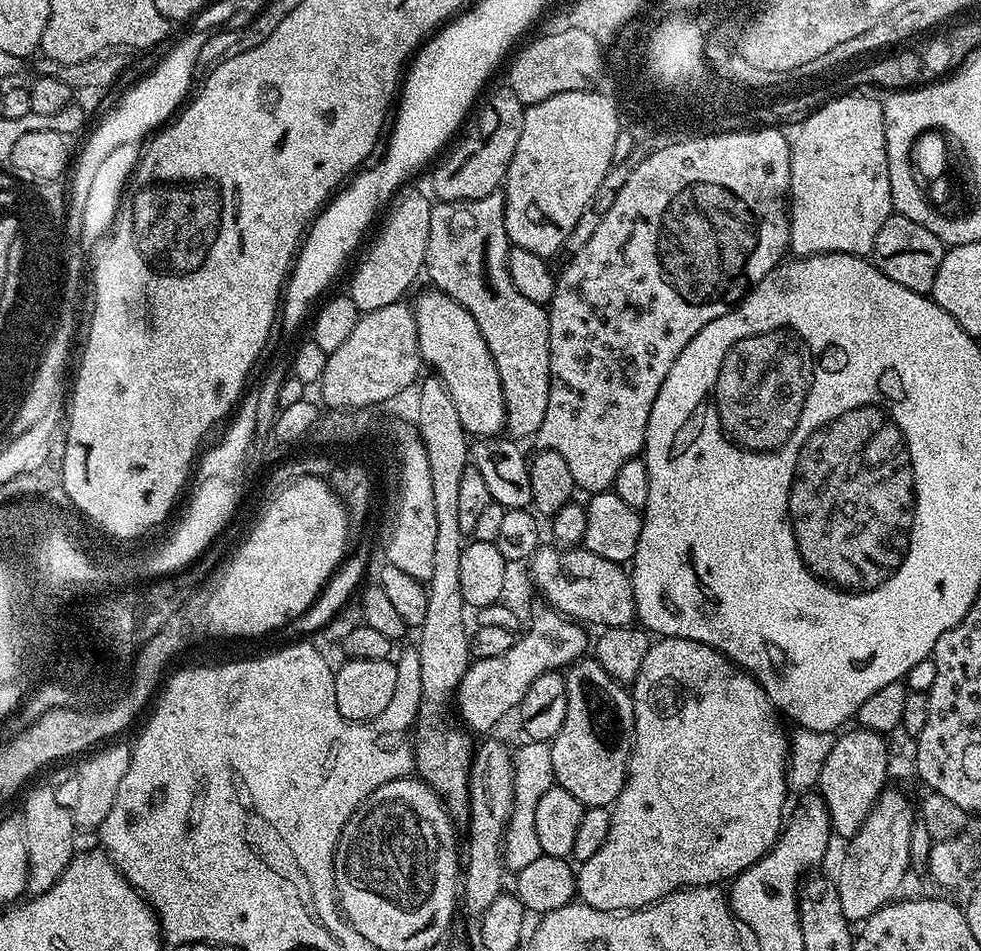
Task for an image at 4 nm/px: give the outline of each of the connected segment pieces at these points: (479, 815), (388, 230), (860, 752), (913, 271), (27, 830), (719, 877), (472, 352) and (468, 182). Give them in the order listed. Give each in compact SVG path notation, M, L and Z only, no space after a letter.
M488 740L484 745L475 749L472 758L472 773L470 774L470 782L468 783L468 822L466 831L468 831L468 852L466 848L466 865L462 870L462 908L469 912L473 918L479 918L484 915L486 910L490 910L490 902L494 902L494 898L498 898L505 891L504 888L504 872L506 873L506 865L504 863L504 829L508 826L508 818L512 815L512 807L514 806L514 774L512 773L512 753L511 747L507 748L500 740Z
M405 186L392 197L383 213L384 225L368 253L360 260L356 273L346 288L346 294L354 302L357 313L382 310L382 306L399 304L405 299L408 287L416 275L425 271L426 242L430 242L430 214L433 201L416 188Z
M853 727L853 732L845 731L836 736L833 750L827 755L818 783L818 795L824 800L832 819L832 831L837 837L850 838L866 822L870 810L886 787L889 779L887 762L890 749L883 735L865 728Z
M893 214L882 222L882 230L878 230L878 238L874 238L870 259L877 270L898 282L898 286L928 294L934 286L934 278L938 278L938 266L942 266L945 251L946 245L930 234L926 226L918 226L918 222L910 222L910 218Z
M55 787L32 788L24 800L24 833L26 834L26 858L28 859L29 897L41 896L62 878L66 866L72 861L76 848L76 823L70 818L70 810L62 806L56 797Z
M665 636L657 639L649 643L642 670L638 670L638 678L630 685L630 691L634 702L634 736L632 757L628 759L628 777L624 779L624 789L610 808L612 825L608 840L602 842L602 850L598 850L594 858L583 860L576 872L579 903L607 912L631 912L633 908L657 904L662 897L678 892L681 888L720 886L739 876L772 851L786 823L784 803L790 793L790 740L786 734L784 737L784 728L780 725L781 717L776 707L754 677L737 668L718 650L686 638Z
M427 290L414 303L416 313L416 329L418 330L418 346L420 358L428 364L433 373L440 377L446 386L454 407L458 409L458 418L462 421L464 431L472 438L496 438L505 431L504 399L502 398L502 382L498 378L498 366L494 366L494 358L490 354L490 346L486 346L486 338L482 338L482 330L478 330L478 322L468 310L454 298L444 292Z
M501 86L482 104L479 105L480 113L479 108L475 113L476 125L472 133L432 172L431 195L437 201L486 198L486 194L497 191L504 183L510 158L514 158L514 146L518 146L522 134L526 105L507 86Z

